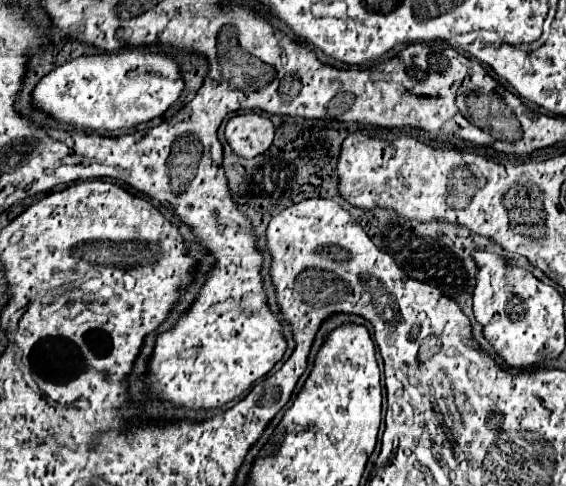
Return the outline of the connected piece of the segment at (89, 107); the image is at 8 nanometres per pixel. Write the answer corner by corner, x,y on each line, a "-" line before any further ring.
152,52
80,56
48,72
32,90
34,110
82,132
128,130
164,114
180,96
184,82
172,58

